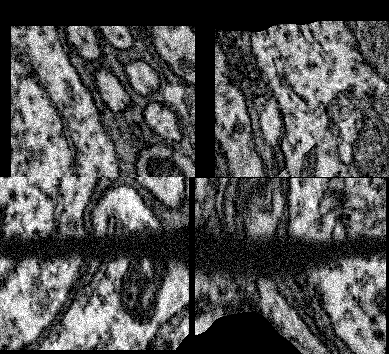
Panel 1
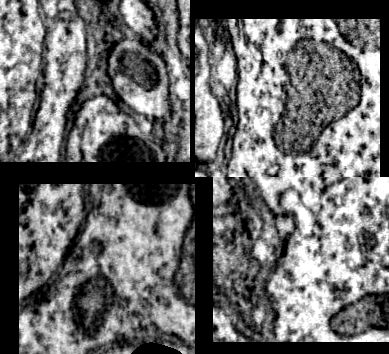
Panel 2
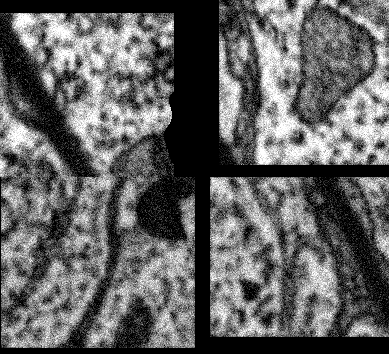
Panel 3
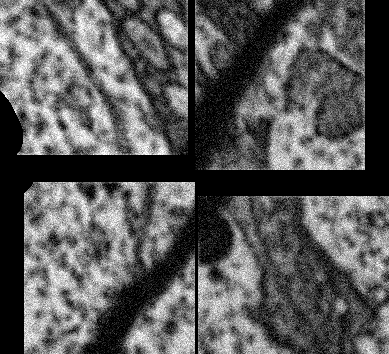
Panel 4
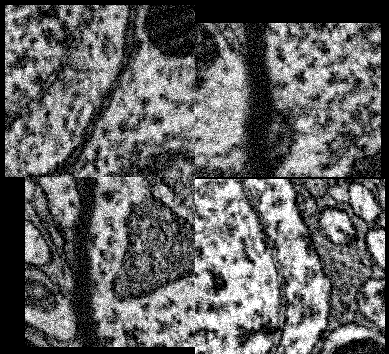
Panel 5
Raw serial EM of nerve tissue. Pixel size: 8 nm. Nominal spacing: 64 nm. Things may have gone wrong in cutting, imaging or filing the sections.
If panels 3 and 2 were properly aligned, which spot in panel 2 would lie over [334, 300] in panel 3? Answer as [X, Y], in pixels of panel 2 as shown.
[82, 81]

